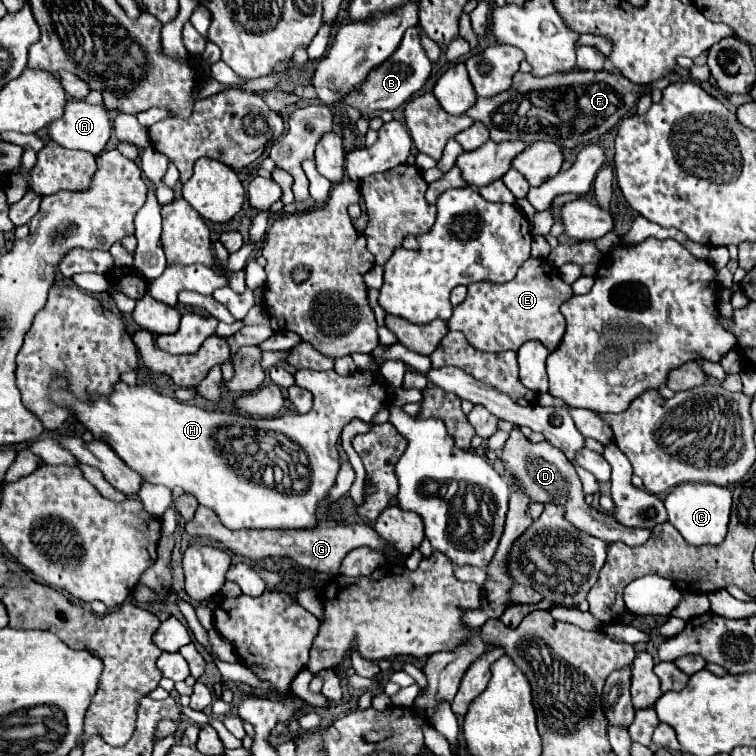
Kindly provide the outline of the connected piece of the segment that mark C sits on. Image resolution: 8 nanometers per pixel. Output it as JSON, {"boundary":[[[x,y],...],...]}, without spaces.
{"boundary":[[[682,483],[674,487],[666,497],[668,521],[680,531],[680,535],[690,545],[718,545],[726,537],[732,495],[730,489],[718,485],[704,485],[704,483]]]}

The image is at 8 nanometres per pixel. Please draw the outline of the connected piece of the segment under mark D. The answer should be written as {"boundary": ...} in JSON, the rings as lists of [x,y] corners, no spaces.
{"boundary":[[[514,425],[514,429],[510,431],[510,437],[502,451],[502,463],[504,463],[504,471],[518,483],[518,487],[530,497],[530,501],[556,503],[556,505],[560,503],[564,507],[566,521],[570,521],[576,529],[580,529],[592,537],[598,537],[602,541],[608,541],[608,543],[622,541],[626,545],[642,545],[650,537],[650,529],[624,527],[612,515],[604,515],[604,513],[596,511],[592,505],[588,505],[584,501],[584,491],[580,485],[580,479],[578,479],[572,463],[564,457],[564,453],[548,441],[532,443],[520,431],[520,425]]]}

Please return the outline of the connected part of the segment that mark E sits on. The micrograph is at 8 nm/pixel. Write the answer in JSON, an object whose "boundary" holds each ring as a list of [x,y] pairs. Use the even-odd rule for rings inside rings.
{"boundary":[[[530,257],[518,269],[516,277],[508,283],[470,283],[468,295],[464,303],[454,307],[448,327],[462,331],[466,335],[466,341],[480,351],[518,351],[518,347],[528,339],[538,339],[552,351],[566,331],[566,321],[560,313],[560,305],[568,301],[572,295],[574,293],[562,291],[560,273],[552,263],[548,263],[546,259]]]}

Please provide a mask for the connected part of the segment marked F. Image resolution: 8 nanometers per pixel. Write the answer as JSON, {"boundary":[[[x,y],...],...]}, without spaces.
{"boundary":[[[568,71],[534,77],[532,73],[516,73],[510,89],[494,97],[478,97],[466,111],[474,121],[482,121],[494,143],[502,141],[552,141],[566,149],[576,149],[588,141],[598,139],[612,129],[620,119],[632,115],[638,99],[652,89],[666,89],[670,81],[658,79],[650,85],[628,81],[616,71]]]}

